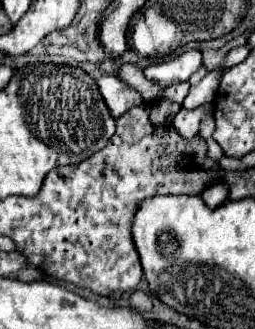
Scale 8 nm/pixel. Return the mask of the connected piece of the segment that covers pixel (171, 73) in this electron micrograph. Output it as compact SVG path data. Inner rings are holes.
M196 49L184 51L178 57L162 63L152 63L144 67L144 77L154 81L160 87L168 87L174 83L188 81L190 75L202 65L202 55Z

